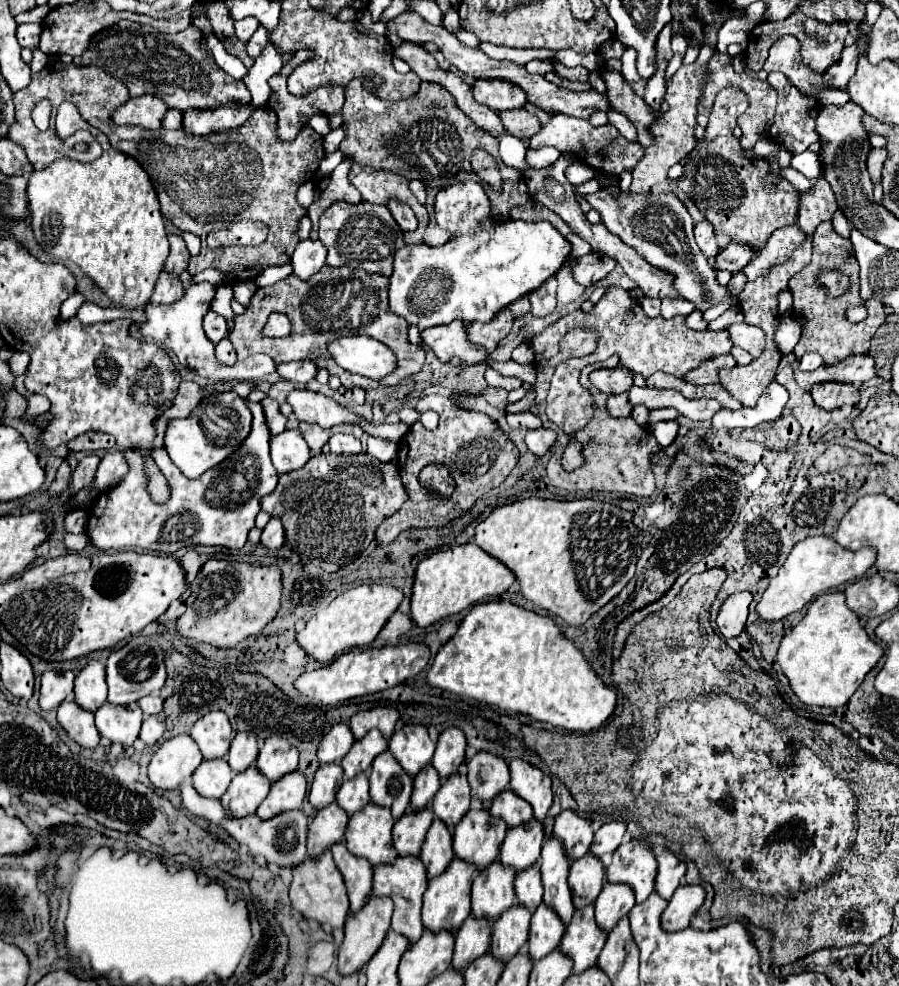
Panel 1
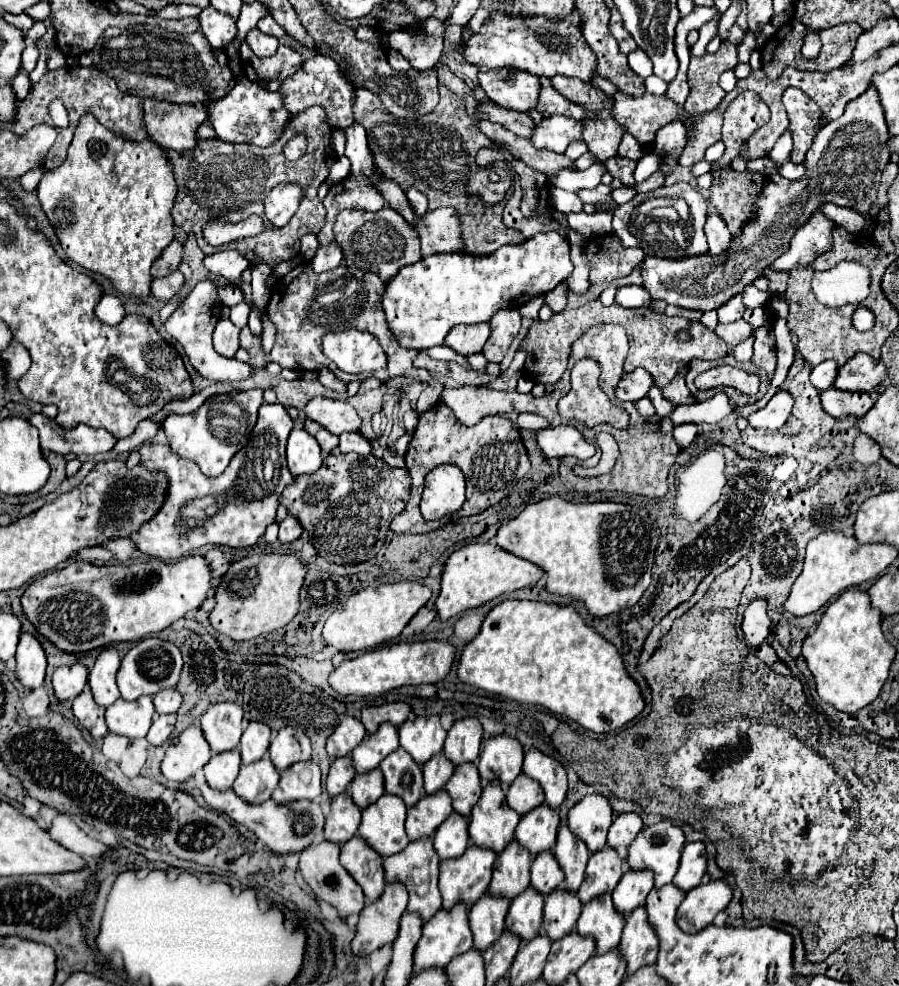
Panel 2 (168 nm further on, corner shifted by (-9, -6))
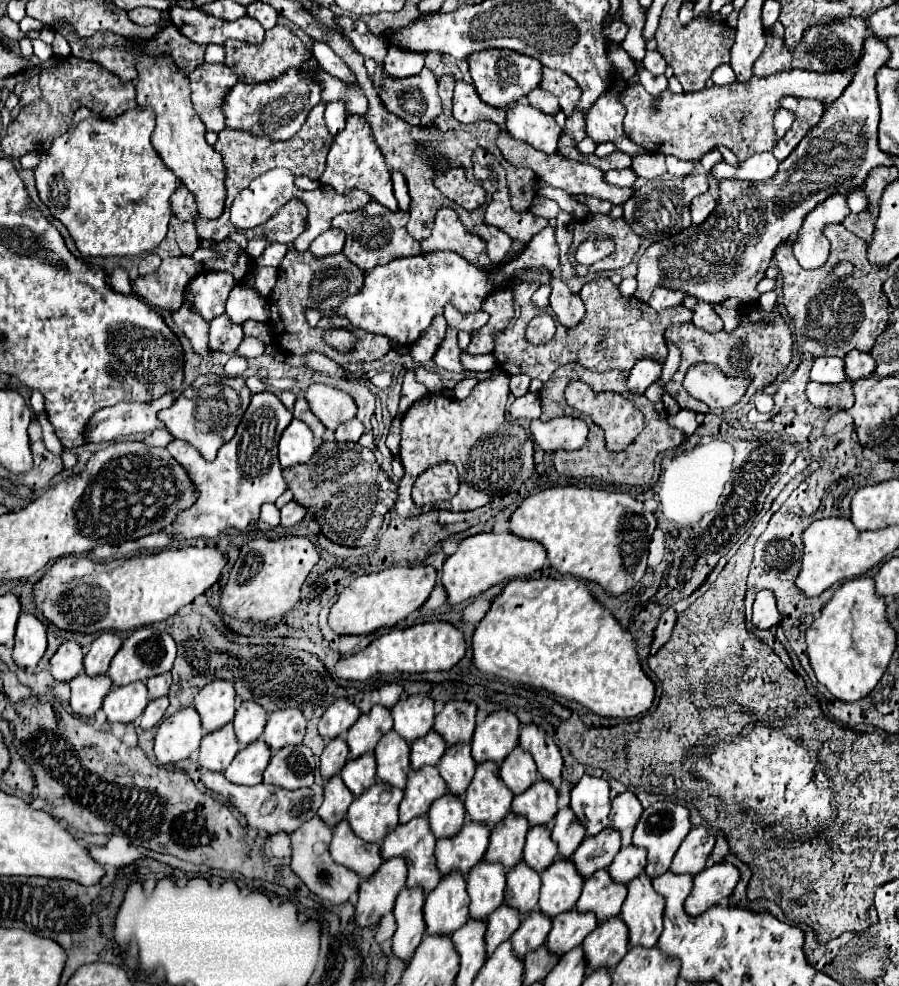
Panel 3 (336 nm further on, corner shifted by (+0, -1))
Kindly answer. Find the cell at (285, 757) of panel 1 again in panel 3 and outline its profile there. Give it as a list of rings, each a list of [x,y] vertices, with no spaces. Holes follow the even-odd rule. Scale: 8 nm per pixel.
[[[284,708],[270,714],[264,728],[264,740],[272,752],[278,752],[288,744],[302,744],[304,728],[306,718],[302,712],[298,712],[298,708]]]

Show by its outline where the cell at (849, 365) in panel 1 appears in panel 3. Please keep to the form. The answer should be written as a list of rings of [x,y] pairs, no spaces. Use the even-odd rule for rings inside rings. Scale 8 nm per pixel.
[[[854,350],[854,352],[846,354],[846,374],[848,374],[848,378],[852,382],[856,382],[860,378],[872,376],[874,368],[876,368],[876,362],[874,362],[874,358],[872,358],[870,352],[866,354],[866,352]]]

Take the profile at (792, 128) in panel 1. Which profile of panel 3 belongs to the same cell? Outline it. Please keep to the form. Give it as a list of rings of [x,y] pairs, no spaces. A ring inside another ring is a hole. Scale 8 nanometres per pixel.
[[[794,96],[782,98],[780,106],[786,110],[792,110],[796,114],[792,128],[786,132],[784,138],[778,140],[776,148],[772,150],[772,154],[782,162],[800,144],[800,140],[806,136],[806,132],[820,122],[820,118],[824,114],[824,106],[818,100],[806,100],[806,98],[794,98]]]

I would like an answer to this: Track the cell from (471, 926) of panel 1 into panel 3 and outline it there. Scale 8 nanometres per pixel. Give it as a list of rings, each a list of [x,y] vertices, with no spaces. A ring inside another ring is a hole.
[[[482,860],[468,872],[470,918],[486,920],[502,902],[506,888],[506,872],[502,864]]]

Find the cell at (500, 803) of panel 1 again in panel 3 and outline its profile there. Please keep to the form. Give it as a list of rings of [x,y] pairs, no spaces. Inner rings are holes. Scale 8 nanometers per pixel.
[[[520,746],[510,752],[510,756],[500,764],[500,776],[514,794],[522,794],[526,788],[530,788],[538,778],[530,752],[522,750]]]

